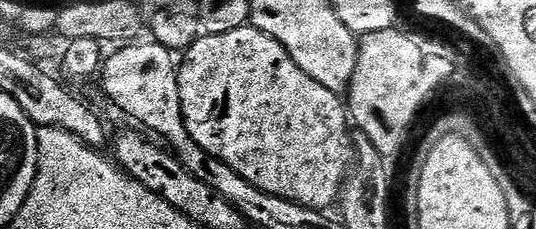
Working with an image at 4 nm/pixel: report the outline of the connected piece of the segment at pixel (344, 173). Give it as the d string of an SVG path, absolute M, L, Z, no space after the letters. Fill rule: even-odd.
M245 25L226 33L217 35L201 34L195 39L187 50L183 52L182 62L178 67L178 89L180 90L180 100L182 101L182 113L186 121L186 129L190 137L194 137L196 144L211 155L213 159L220 159L230 169L234 169L250 185L254 185L259 191L264 191L267 195L277 195L283 199L288 199L291 203L301 203L304 207L313 209L328 209L340 198L341 184L347 178L349 170L354 162L354 135L350 130L350 112L345 100L337 92L326 89L326 85L318 85L314 77L306 77L298 65L294 65L294 57L274 37L262 33L258 28Z

